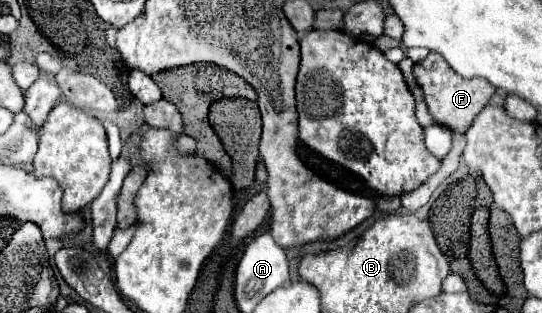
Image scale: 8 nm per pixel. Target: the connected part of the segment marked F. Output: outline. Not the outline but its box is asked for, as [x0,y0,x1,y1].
[414,53,494,133]

